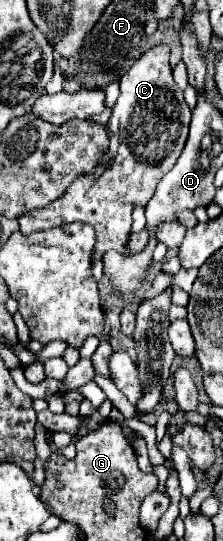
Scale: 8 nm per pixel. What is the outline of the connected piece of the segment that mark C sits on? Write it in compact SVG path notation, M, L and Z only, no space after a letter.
M156 44L134 60L130 70L120 78L120 98L112 108L112 118L108 120L112 138L108 154L102 162L104 168L88 176L78 176L66 194L50 202L46 208L30 210L20 216L20 232L28 236L60 224L86 222L96 232L92 264L108 250L124 252L124 244L130 236L134 206L146 206L156 190L156 184L176 164L188 138L188 124L190 106L172 78L170 46Z

